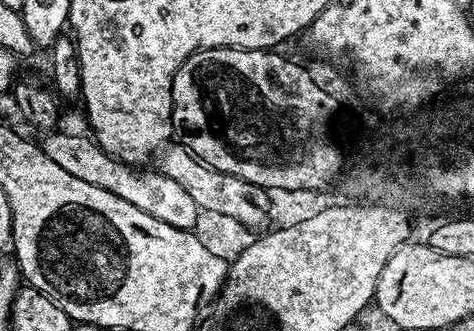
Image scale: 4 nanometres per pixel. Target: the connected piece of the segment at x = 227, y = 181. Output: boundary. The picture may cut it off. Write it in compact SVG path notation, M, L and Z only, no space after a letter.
M180 141L170 142L160 152L159 158L161 174L171 177L171 181L177 182L182 189L187 189L187 193L191 193L191 201L195 201L200 210L211 210L226 217L233 217L250 229L258 229L257 227L263 226L265 222L270 222L271 195L266 188L257 187L254 183L245 183L231 173L223 173L219 169L207 166L203 160L191 154L189 148Z

